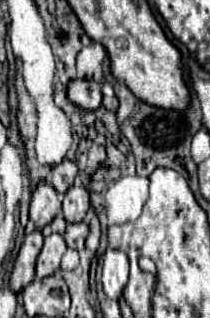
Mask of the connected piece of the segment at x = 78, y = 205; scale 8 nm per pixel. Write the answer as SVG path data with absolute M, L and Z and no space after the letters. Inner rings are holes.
M79 182L73 184L65 192L65 200L63 200L63 216L65 216L65 220L67 222L81 222L89 208L91 208L89 190Z

